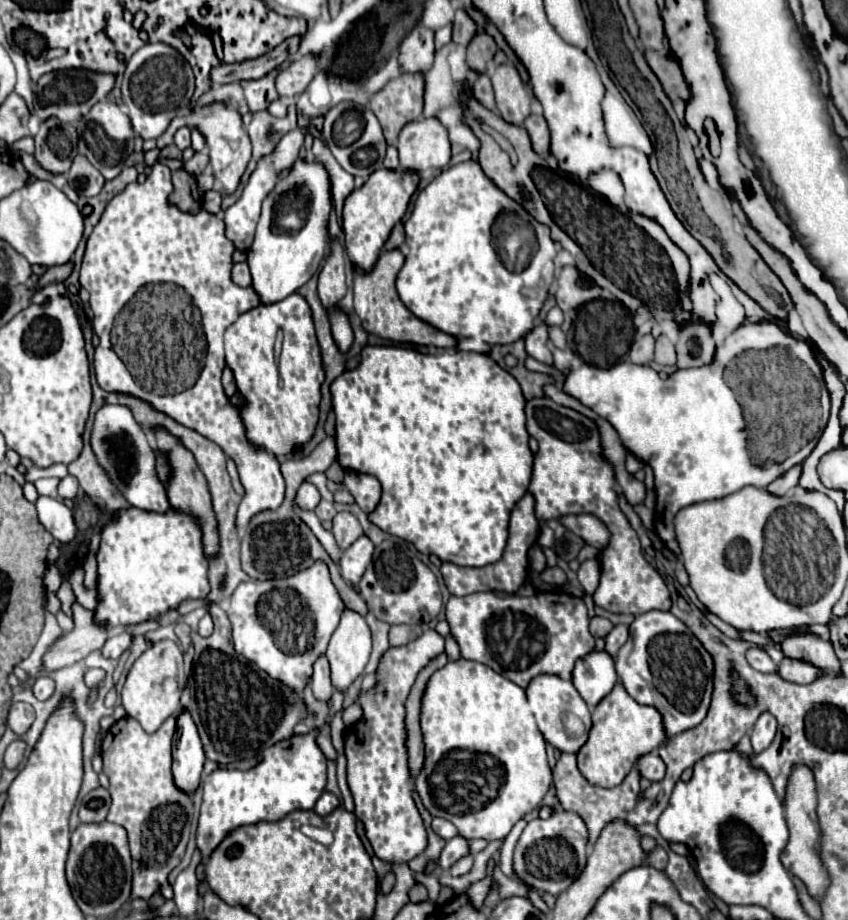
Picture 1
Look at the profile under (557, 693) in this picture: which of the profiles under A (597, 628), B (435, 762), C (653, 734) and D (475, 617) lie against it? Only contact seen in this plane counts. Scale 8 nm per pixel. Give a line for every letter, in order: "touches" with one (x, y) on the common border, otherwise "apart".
A: apart
B: touches (539, 730)
C: touches (588, 732)
D: touches (548, 673)

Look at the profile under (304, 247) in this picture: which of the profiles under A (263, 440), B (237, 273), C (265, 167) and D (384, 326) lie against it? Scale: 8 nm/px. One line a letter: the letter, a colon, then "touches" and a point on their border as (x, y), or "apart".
A: touches (278, 301)
B: touches (249, 272)
C: touches (258, 220)
D: apart

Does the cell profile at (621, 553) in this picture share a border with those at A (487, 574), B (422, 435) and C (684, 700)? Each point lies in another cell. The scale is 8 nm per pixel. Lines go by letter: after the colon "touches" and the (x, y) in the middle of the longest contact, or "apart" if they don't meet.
A: touches (534, 506)
B: touches (525, 419)
C: touches (652, 609)

